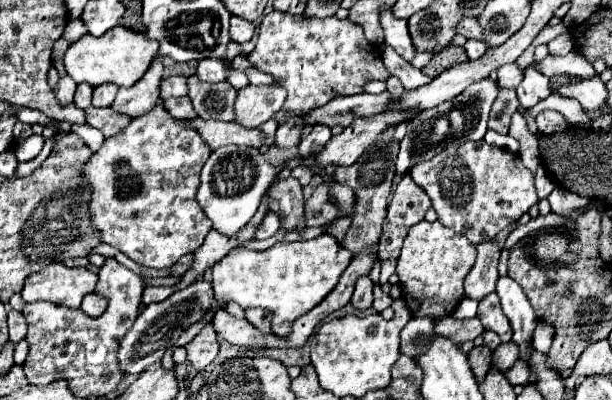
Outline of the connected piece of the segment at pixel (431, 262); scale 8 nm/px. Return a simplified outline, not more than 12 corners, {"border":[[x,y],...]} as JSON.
{"border":[[410,227],[396,273],[412,315],[450,315],[476,245]]}

